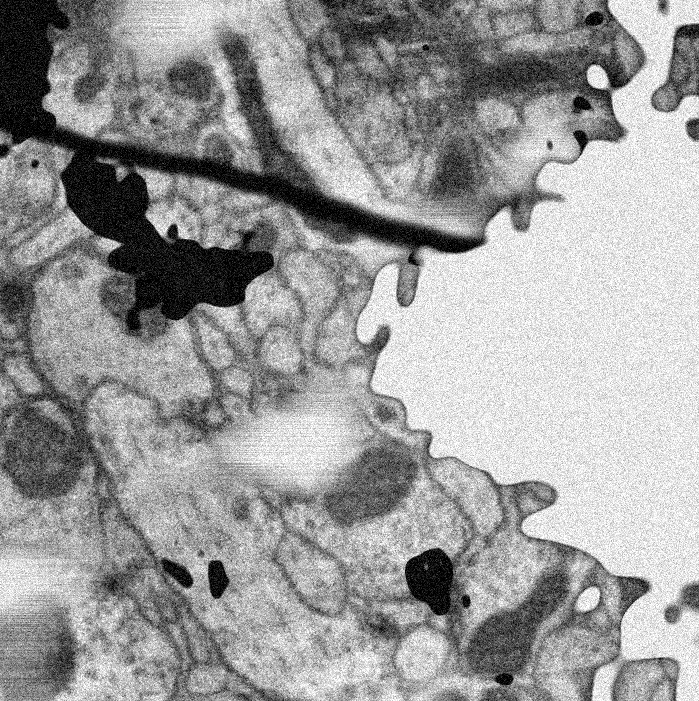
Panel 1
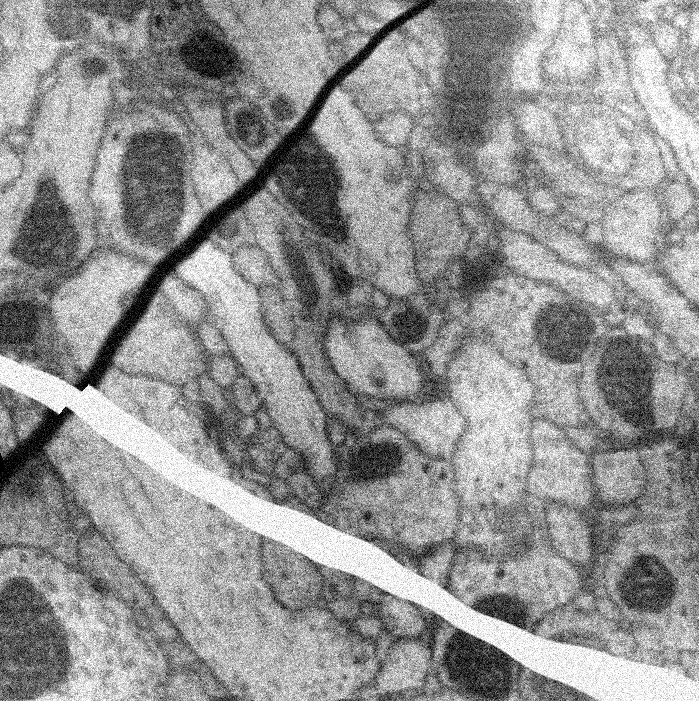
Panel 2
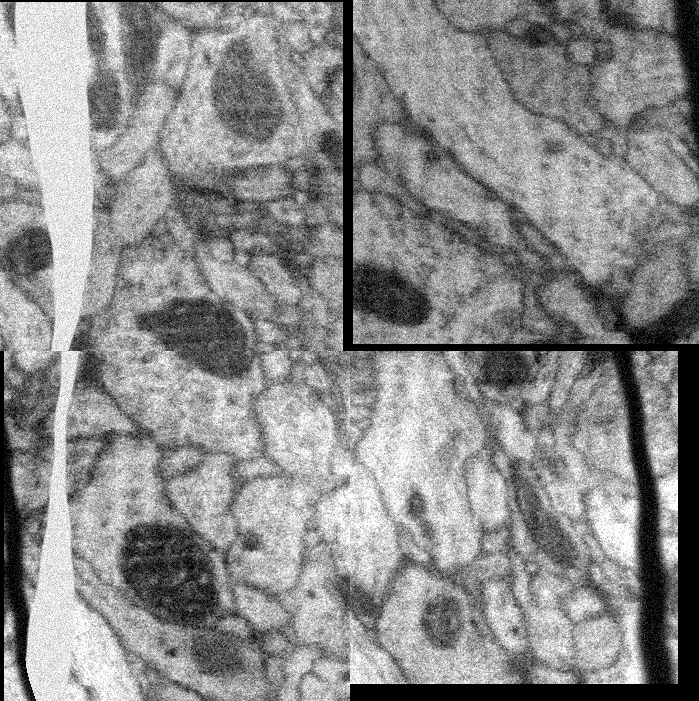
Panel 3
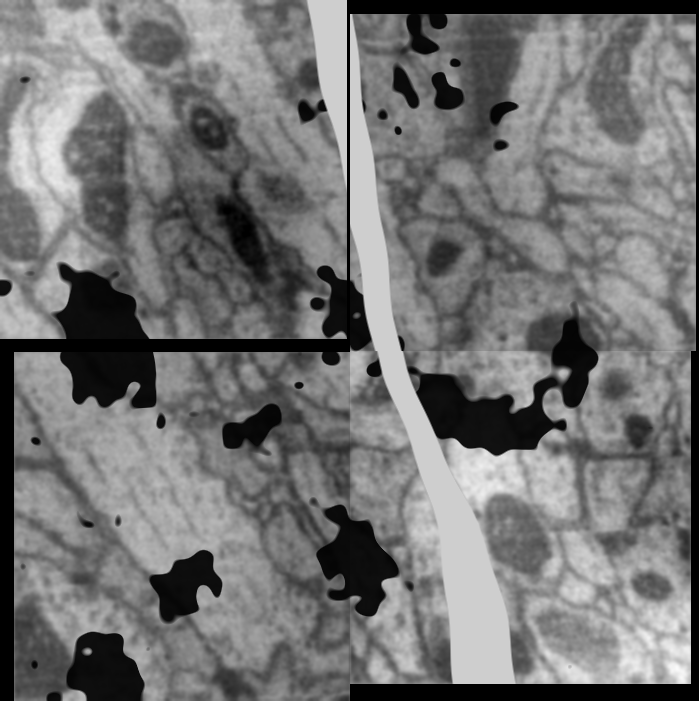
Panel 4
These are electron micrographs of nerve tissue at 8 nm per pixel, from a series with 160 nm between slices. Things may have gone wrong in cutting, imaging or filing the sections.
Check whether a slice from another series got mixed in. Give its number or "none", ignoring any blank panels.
none

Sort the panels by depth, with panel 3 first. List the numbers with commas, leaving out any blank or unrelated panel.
3, 4, 2, 1

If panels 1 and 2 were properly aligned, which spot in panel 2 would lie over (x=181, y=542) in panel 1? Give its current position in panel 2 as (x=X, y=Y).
(x=164, y=555)

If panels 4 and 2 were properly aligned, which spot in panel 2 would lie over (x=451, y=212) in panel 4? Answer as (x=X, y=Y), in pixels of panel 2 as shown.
(x=439, y=181)

